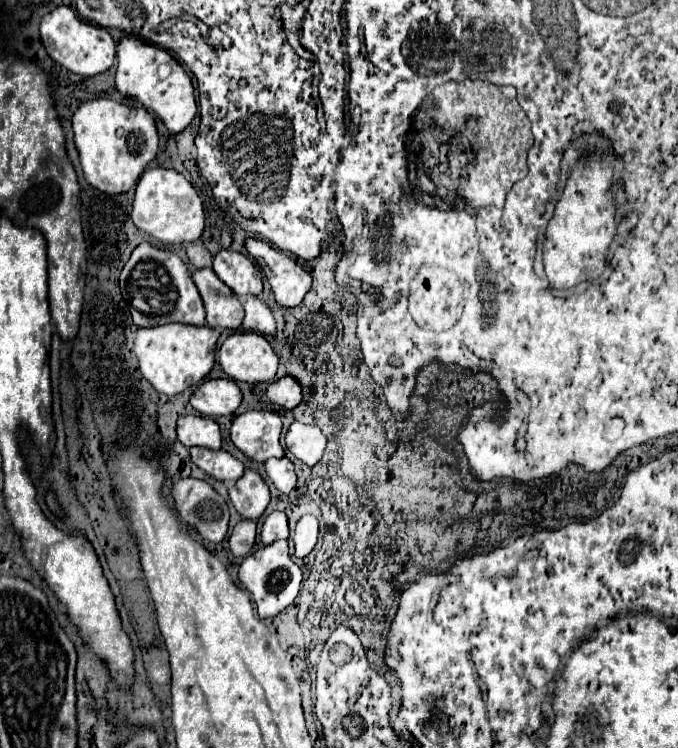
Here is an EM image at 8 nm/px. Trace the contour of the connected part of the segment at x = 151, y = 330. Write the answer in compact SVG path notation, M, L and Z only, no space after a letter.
M172 323L172 325L148 327L148 329L138 329L134 353L138 357L142 375L152 383L156 391L164 395L178 395L190 385L202 381L212 371L218 337L220 331L210 329L208 325L194 327L194 325Z

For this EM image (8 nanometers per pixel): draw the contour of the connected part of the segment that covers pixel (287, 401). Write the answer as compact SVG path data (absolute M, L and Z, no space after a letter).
M286 375L284 379L278 379L278 381L272 381L266 389L266 395L272 403L284 407L284 409L294 409L302 403L302 389L300 389L300 383Z

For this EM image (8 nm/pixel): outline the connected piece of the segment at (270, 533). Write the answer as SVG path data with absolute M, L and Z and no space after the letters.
M274 511L266 517L264 525L262 525L262 531L260 531L260 541L264 545L270 545L278 539L288 539L288 519L284 513L280 511Z

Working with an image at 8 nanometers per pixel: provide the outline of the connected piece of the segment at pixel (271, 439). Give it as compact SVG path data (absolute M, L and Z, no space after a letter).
M248 411L232 421L232 443L252 461L266 463L270 457L282 459L284 449L280 445L282 421L270 411Z

